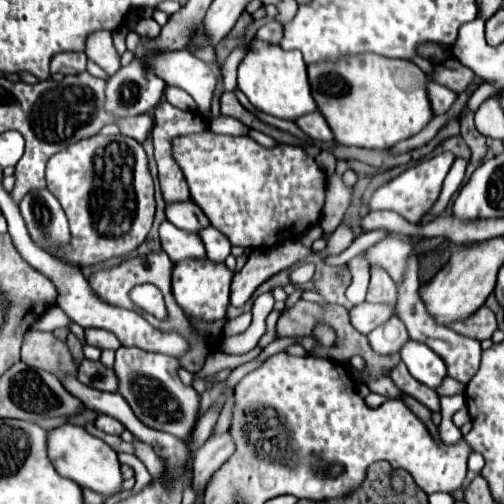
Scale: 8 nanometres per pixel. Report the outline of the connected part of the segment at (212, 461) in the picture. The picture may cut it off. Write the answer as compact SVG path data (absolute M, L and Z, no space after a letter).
M229 432L221 436L211 436L193 458L193 488L205 490L209 478L221 464L233 454L233 440Z

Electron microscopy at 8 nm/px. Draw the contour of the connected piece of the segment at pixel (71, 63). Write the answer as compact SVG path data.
M61 52L51 58L51 74L79 74L85 72L85 52Z

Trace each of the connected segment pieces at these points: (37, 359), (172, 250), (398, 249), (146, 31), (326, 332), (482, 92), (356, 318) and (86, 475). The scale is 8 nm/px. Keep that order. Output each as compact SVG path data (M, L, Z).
M29 330L23 340L21 348L21 360L27 366L41 368L57 376L59 380L69 374L75 376L75 370L71 370L71 352L67 344L59 338L55 338L51 332L39 332L39 330Z
M163 220L159 226L159 238L161 238L161 248L167 252L167 256L173 262L185 258L205 258L205 246L199 234L185 232L167 220Z
M383 238L381 242L367 248L365 260L369 262L369 266L383 268L395 282L399 282L405 270L405 258L409 258L411 254L415 252L409 240Z
M139 18L137 24L135 24L135 28L133 28L133 32L137 32L139 36L153 36L155 38L161 32L161 28L159 28L159 24L155 20Z
M321 322L321 324L315 326L315 330L313 330L313 338L317 338L317 342L319 342L321 346L327 346L327 348L335 346L335 340L337 340L335 330L329 328L329 326L325 326L325 322Z
M489 82L480 84L477 90L471 95L467 103L467 109L476 112L479 106L491 96L493 86Z
M359 304L353 306L349 310L351 316L351 324L355 330L359 330L361 334L369 334L373 328L381 326L383 322L387 322L393 316L393 308L385 306L385 304Z
M63 424L59 428L53 428L47 432L47 454L55 470L75 480L83 488L91 488L97 494L103 494L105 498L115 496L121 492L121 466L117 462L117 452L107 446L103 440L89 434L85 428L75 424Z

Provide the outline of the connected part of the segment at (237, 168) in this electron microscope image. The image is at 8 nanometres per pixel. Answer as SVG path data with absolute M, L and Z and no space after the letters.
M205 130L201 134L191 134L191 136L181 136L173 140L173 158L177 160L177 164L181 166L185 180L189 184L189 192L191 192L191 200L205 212L205 216L209 218L211 226L215 226L219 232L223 232L229 242L233 246L241 246L241 248L263 248L263 246L275 246L277 242L283 242L285 238L299 238L303 236L303 232L307 228L311 228L311 224L315 224L321 218L321 210L325 204L325 172L319 168L317 172L317 164L311 156L307 156L299 146L287 146L287 144L279 144L275 148L263 148L259 146L253 138L249 136L217 136L211 130Z

